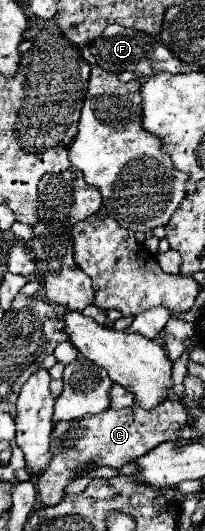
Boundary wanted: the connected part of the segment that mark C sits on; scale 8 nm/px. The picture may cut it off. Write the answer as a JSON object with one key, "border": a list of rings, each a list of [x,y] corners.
{"border":[[[165,399],[155,409],[141,409],[139,405],[115,411],[107,409],[95,417],[85,417],[79,421],[63,421],[57,423],[51,433],[51,465],[49,469],[37,479],[37,489],[41,495],[41,501],[45,505],[57,505],[63,499],[63,489],[69,481],[75,477],[75,469],[97,463],[107,465],[113,469],[123,467],[131,459],[137,459],[145,455],[147,451],[155,449],[155,445],[169,441],[173,437],[179,437],[181,427],[187,425],[187,409],[179,399]]]}

